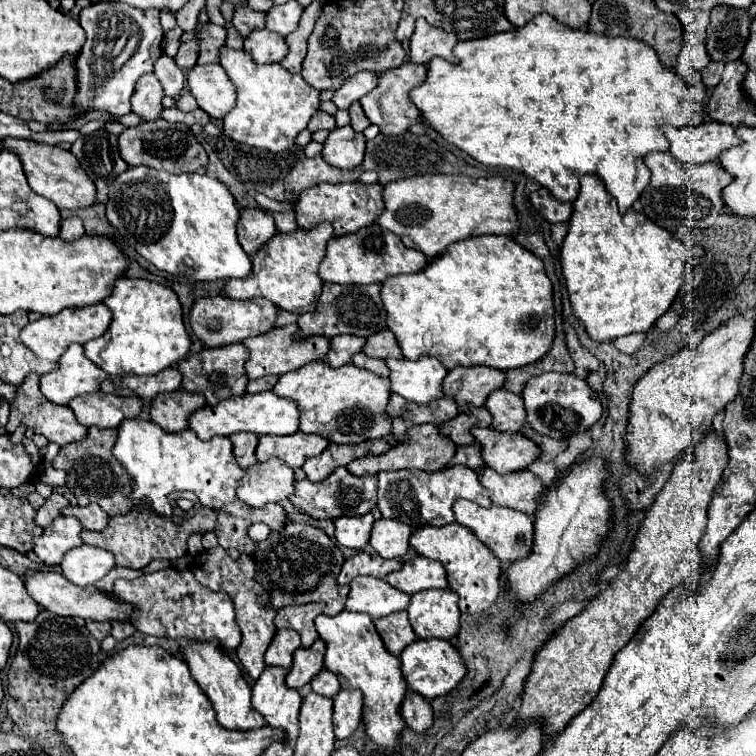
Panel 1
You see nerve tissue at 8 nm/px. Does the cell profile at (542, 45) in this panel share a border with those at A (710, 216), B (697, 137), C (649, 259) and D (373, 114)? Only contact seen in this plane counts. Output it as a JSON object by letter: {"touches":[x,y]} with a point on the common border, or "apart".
{"A":{"touches":[648,168]},"B":{"touches":[676,126]},"C":{"touches":[604,187]},"D":{"touches":[415,87]}}

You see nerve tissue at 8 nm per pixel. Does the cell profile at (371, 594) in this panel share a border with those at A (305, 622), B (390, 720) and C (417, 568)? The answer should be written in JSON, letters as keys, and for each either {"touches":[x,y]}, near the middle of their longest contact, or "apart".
{"A":"apart","B":{"touches":[361,611]},"C":{"touches":[396,587]}}

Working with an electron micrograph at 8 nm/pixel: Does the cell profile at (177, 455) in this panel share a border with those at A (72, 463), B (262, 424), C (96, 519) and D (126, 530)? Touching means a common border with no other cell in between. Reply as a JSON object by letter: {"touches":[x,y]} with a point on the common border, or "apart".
{"A":{"touches":[123,466]},"B":{"touches":[207,439]},"C":"apart","D":{"touches":[153,509]}}

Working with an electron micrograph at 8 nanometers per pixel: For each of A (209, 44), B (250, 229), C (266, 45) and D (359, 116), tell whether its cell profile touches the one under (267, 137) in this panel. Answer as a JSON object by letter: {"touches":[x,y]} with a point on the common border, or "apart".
{"A":{"touches":[221,53]},"B":"apart","C":{"touches":[259,63]},"D":"apart"}

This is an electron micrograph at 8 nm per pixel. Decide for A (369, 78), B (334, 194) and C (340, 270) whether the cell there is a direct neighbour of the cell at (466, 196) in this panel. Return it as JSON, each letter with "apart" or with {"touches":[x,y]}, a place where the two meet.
{"A":"apart","B":{"touches":[383,202]},"C":{"touches":[402,241]}}

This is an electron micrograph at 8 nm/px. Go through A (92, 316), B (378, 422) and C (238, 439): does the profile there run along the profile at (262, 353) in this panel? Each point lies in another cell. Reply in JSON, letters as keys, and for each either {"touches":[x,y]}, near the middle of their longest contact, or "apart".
{"A":"apart","B":{"touches":[302,366]},"C":"apart"}

